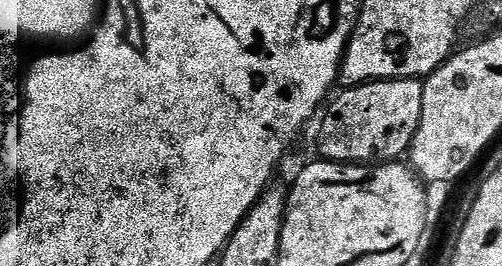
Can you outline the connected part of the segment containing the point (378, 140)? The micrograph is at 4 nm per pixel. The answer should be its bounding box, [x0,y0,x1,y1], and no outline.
[318,78,424,164]

